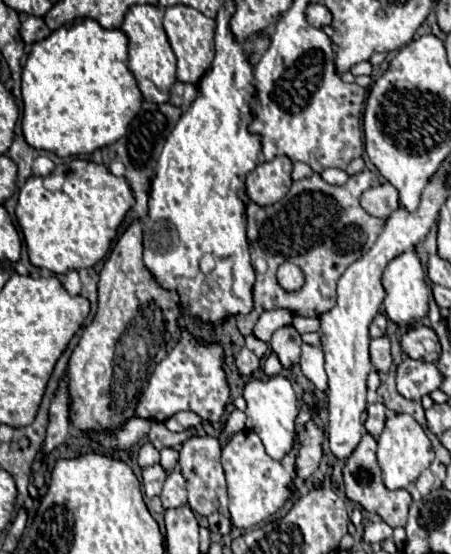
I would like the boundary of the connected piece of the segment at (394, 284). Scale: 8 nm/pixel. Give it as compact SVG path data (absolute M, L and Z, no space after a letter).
M404 252L404 254L396 256L386 266L384 276L382 276L382 284L384 284L384 290L386 290L386 298L384 298L386 316L394 324L412 328L422 318L428 316L428 284L426 284L426 276L422 272L422 264L420 264L416 252Z

